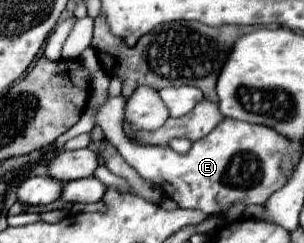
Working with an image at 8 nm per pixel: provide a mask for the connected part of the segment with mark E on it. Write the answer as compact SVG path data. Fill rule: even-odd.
M124 96L110 98L98 110L96 124L138 174L162 188L180 208L196 208L210 216L224 214L234 204L264 204L270 194L286 184L282 182L280 170L282 154L286 154L286 140L268 126L224 118L208 136L196 140L186 154L178 154L170 146L146 146L126 138L122 130L124 104Z

